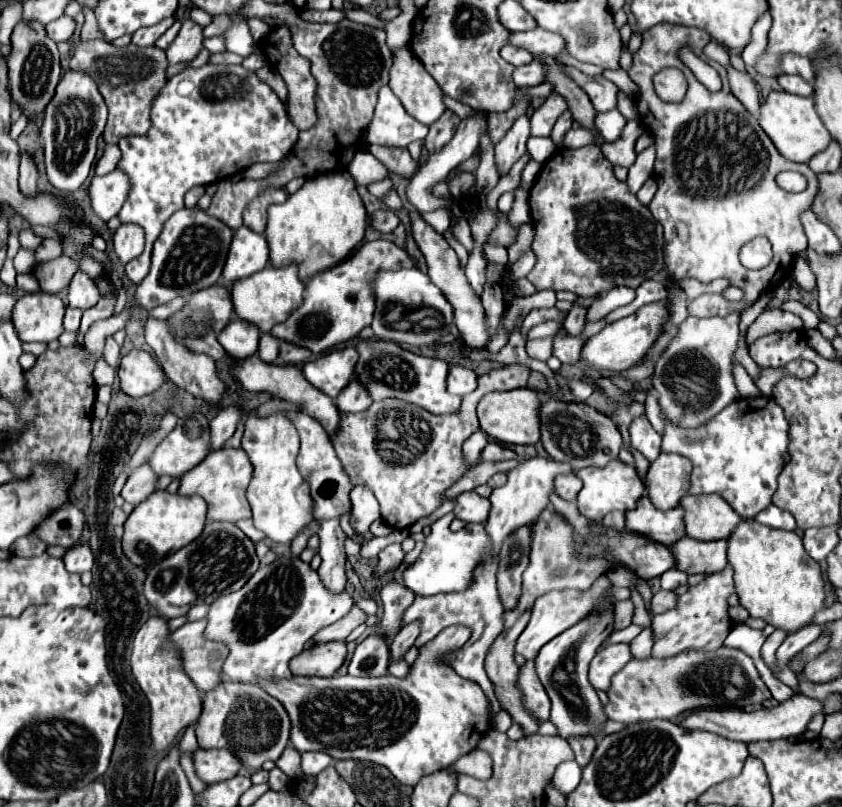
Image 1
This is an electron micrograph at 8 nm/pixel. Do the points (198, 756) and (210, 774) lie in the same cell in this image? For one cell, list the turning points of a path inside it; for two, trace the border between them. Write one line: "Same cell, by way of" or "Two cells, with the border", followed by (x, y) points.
Same cell, by way of (201, 767)

